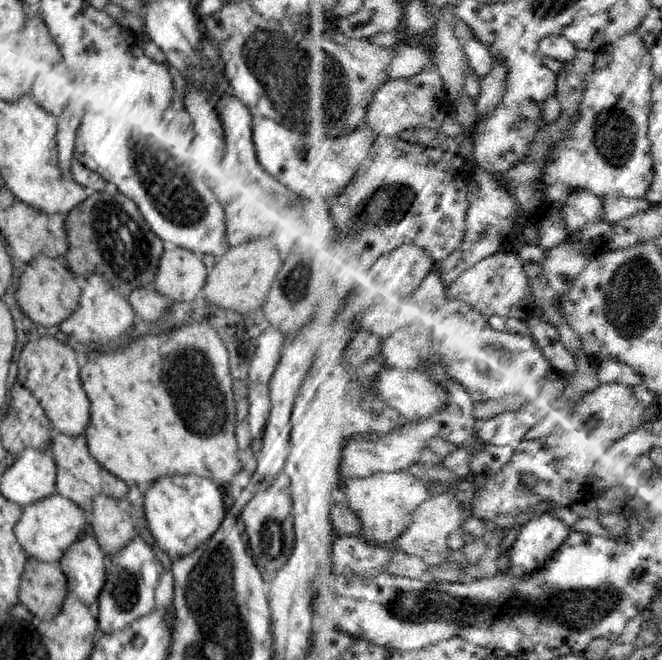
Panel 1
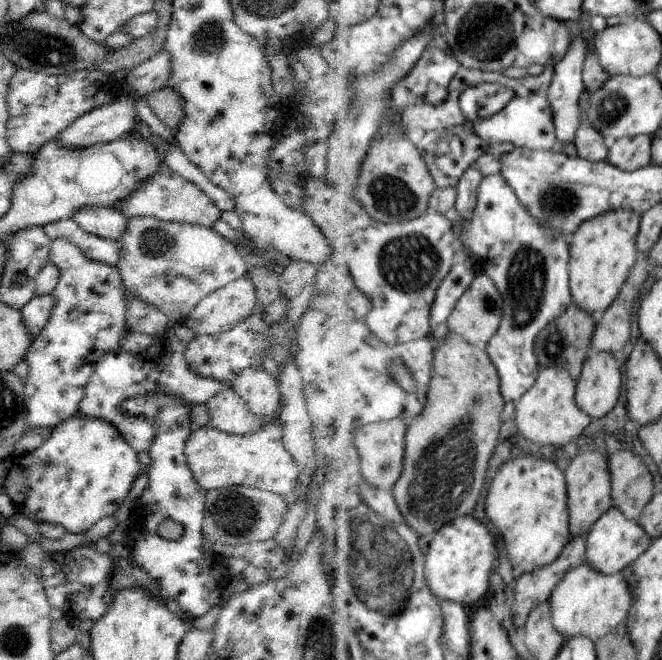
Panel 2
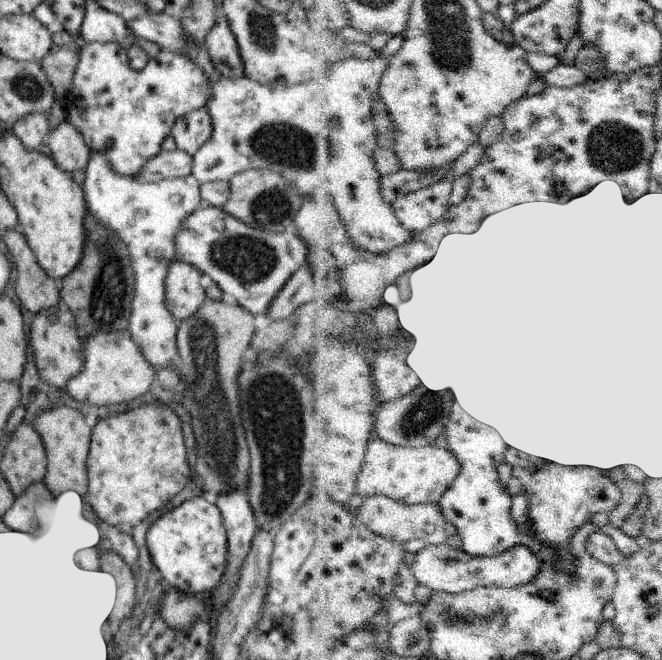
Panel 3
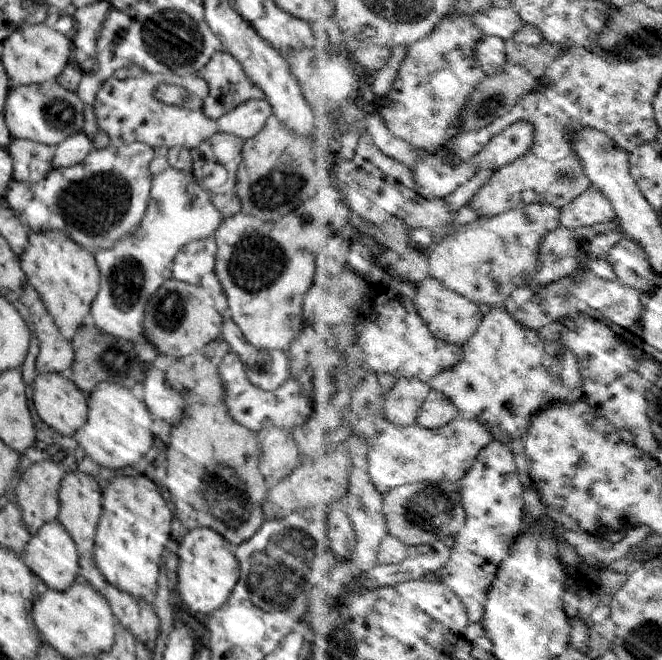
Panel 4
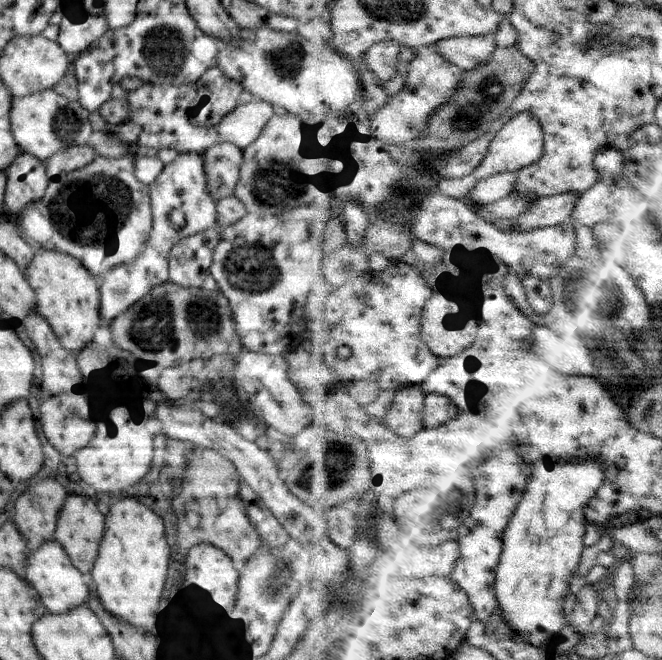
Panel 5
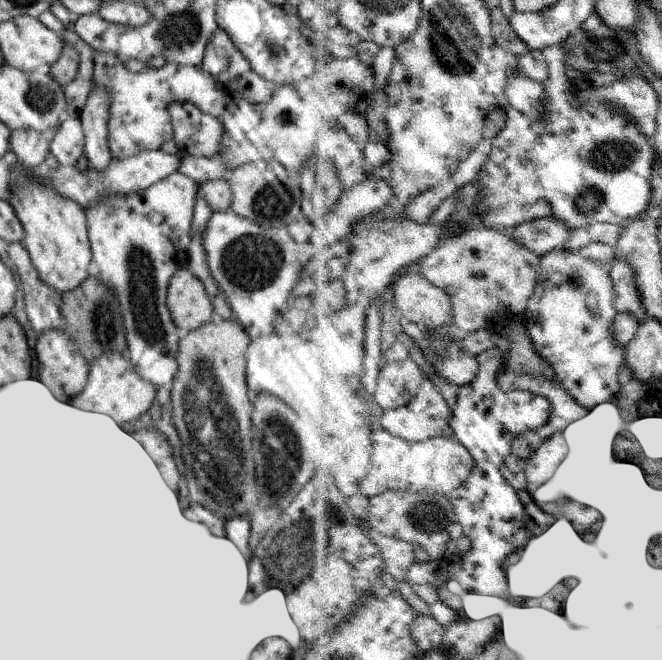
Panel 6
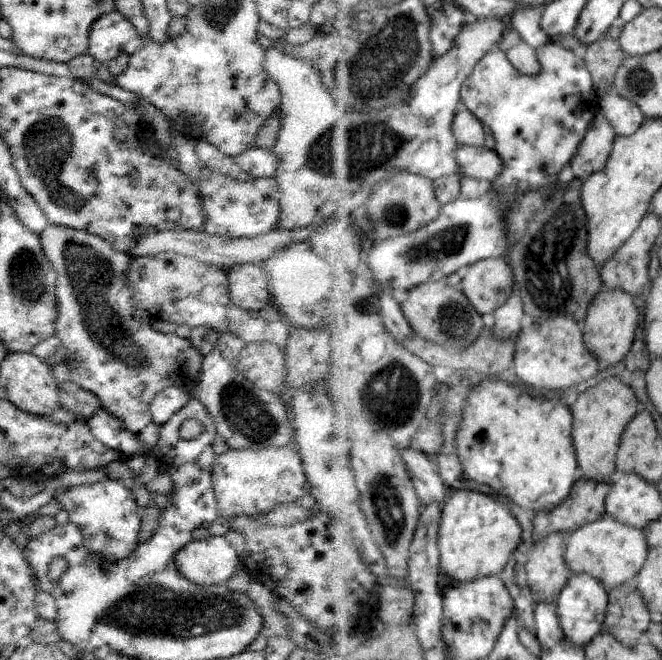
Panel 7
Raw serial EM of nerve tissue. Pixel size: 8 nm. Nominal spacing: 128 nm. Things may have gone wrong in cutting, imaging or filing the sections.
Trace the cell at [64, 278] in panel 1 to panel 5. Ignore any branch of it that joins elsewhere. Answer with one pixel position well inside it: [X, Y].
[69, 423]

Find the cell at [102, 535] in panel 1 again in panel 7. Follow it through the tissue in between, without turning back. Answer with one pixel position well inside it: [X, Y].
[546, 575]

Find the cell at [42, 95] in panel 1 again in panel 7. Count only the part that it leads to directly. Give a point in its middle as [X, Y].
[623, 116]

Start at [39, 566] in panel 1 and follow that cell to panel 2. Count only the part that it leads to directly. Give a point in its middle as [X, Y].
[614, 652]

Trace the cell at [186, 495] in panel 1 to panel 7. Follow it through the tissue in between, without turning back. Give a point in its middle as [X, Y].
[477, 536]

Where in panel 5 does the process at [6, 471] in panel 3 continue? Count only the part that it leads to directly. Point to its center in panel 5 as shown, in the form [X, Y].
[36, 512]

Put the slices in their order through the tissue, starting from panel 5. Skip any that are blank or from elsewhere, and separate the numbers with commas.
5, 4, 2, 6, 3, 7, 1

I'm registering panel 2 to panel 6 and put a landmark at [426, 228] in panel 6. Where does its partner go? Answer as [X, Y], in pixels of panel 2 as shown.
[235, 228]

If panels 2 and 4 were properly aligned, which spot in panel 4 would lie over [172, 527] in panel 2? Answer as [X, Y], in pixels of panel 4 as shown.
[489, 527]

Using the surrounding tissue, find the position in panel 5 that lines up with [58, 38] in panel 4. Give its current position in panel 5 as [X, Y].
[55, 43]

